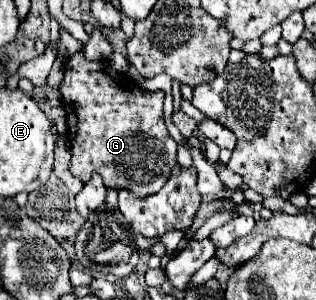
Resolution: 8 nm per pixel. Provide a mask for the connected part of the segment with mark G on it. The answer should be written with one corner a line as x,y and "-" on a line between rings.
84,50
72,54
64,64
64,80
60,84
62,106
68,116
68,134
70,134
70,150
72,162
70,172
88,182
94,172
98,172
106,186
114,188
130,188
138,196
150,196
162,188
166,176
170,176
170,168
176,164
176,140
170,136
164,124
164,92
146,92
134,86
128,78
116,74
108,60
88,60

